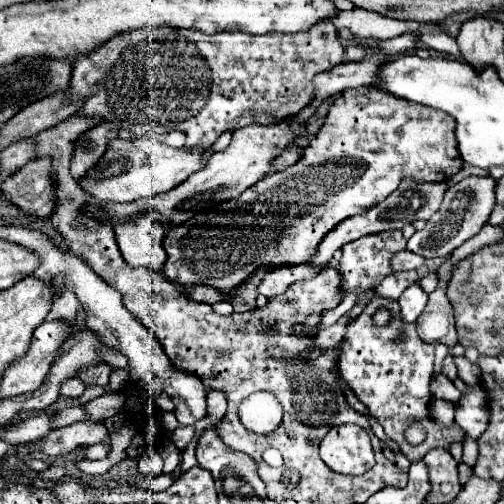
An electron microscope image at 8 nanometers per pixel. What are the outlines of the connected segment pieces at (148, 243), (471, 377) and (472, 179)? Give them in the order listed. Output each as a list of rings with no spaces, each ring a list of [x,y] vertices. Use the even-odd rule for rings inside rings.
[[[146,212],[128,222],[116,222],[114,232],[128,266],[162,272],[168,254],[164,250],[164,226],[156,212]]]
[[[456,358],[454,360],[458,366],[458,376],[470,384],[470,386],[478,386],[480,384],[480,366],[468,362],[468,358]]]
[[[468,176],[458,184],[450,186],[444,194],[444,202],[440,210],[426,224],[428,232],[426,234],[416,232],[408,240],[408,250],[414,254],[422,254],[426,258],[446,256],[454,248],[458,248],[464,240],[478,234],[494,208],[494,188],[496,188],[496,180],[492,176]]]

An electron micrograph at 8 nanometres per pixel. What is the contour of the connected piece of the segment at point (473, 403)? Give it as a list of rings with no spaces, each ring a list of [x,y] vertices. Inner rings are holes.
[[[474,388],[470,394],[462,394],[456,402],[456,424],[464,430],[464,434],[472,440],[478,440],[486,430],[488,422],[488,398],[486,392]]]

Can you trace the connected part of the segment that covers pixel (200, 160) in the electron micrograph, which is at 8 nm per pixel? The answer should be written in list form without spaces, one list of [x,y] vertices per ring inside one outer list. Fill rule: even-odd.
[[[116,138],[108,144],[106,154],[100,158],[98,166],[94,166],[78,184],[88,190],[98,200],[114,200],[114,202],[134,202],[140,198],[150,198],[162,192],[168,192],[182,184],[190,174],[202,170],[206,166],[208,148],[172,148],[158,140],[150,138],[134,138],[122,140]]]

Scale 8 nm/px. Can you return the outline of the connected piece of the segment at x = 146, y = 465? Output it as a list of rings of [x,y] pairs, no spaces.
[[[148,452],[140,458],[138,470],[142,476],[160,476],[162,474],[162,458],[158,452]]]

